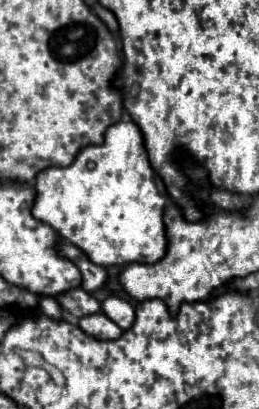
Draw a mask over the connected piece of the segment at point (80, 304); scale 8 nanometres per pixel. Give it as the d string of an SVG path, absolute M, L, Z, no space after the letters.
M76 288L76 290L68 290L64 294L58 296L60 304L64 306L64 310L76 318L82 318L82 316L88 316L88 314L96 314L102 310L100 302L96 298L92 298L92 294L88 294L86 290L82 288Z

